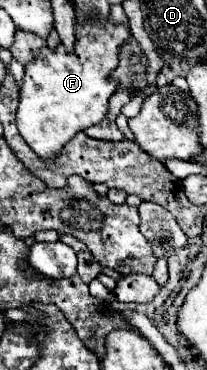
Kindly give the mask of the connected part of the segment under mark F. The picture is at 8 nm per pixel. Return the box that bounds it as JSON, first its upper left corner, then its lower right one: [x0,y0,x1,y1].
[16,17,130,161]

